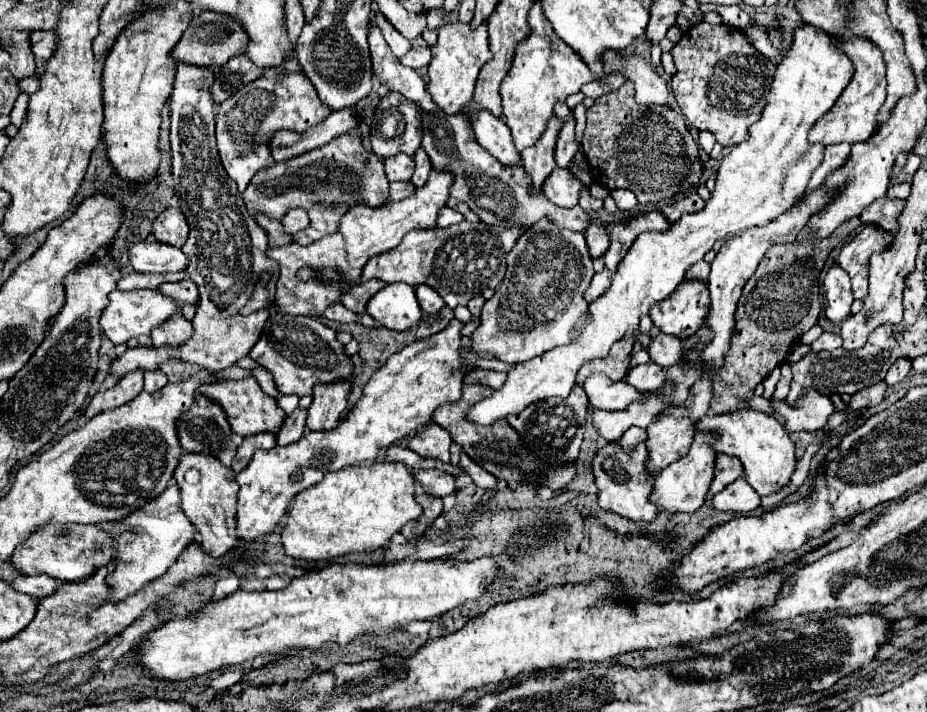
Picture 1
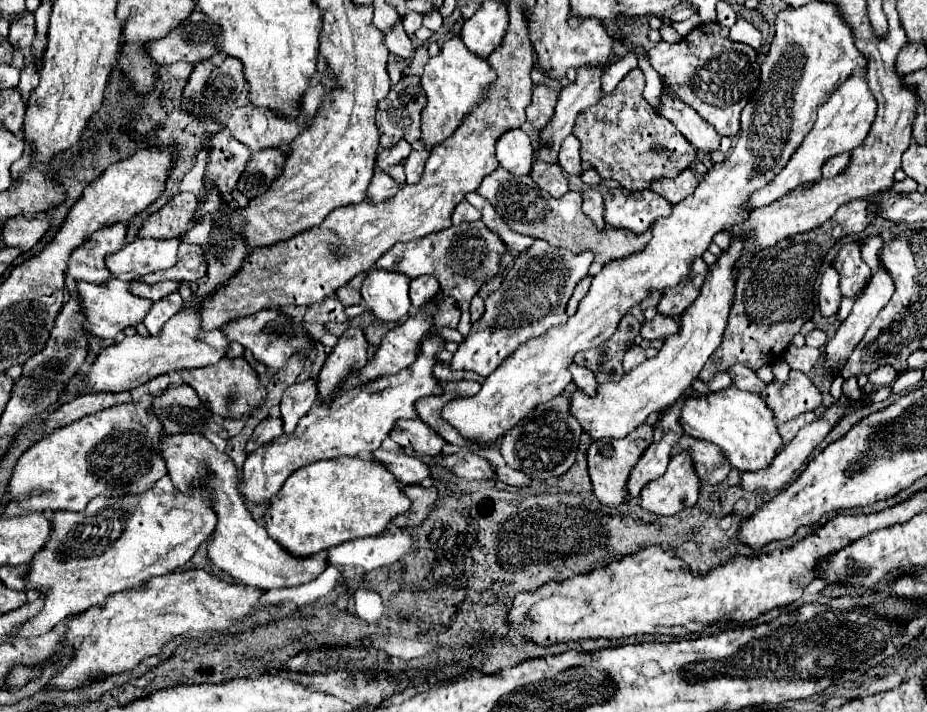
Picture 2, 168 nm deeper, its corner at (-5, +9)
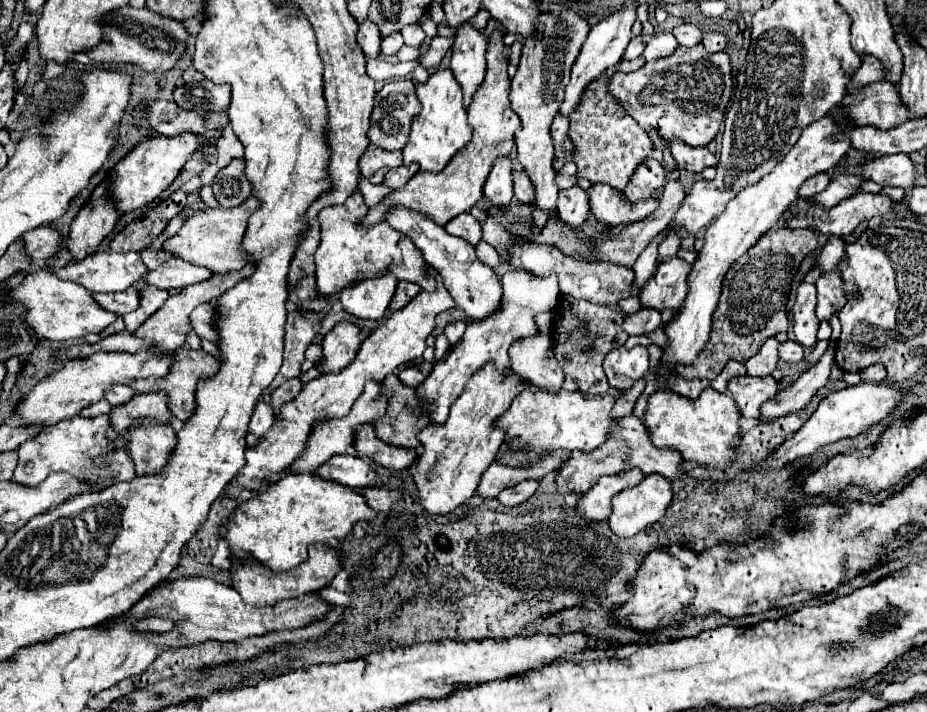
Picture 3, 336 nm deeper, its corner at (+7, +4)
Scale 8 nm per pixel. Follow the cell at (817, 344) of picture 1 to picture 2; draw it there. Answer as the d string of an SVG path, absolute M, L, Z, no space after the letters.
M815 329L809 335L805 335L805 343L809 347L823 347L827 343L827 333L823 329Z

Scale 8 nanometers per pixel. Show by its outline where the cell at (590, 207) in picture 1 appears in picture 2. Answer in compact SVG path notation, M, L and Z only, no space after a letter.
M569 135L559 151L559 163L569 175L583 175L581 157L579 157L579 139L575 135Z

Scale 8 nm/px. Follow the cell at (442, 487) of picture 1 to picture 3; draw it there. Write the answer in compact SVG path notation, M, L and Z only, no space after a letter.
M337 454L329 458L325 464L313 470L315 476L323 480L333 480L347 488L365 488L365 486L379 486L381 478L371 470L371 466L357 456Z

